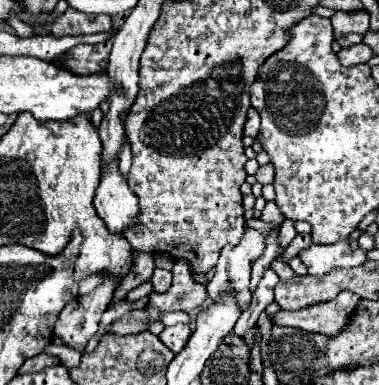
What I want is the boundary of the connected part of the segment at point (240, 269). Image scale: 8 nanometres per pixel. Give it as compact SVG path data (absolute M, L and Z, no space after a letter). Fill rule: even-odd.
M246 228L246 234L238 246L224 246L214 270L214 278L208 282L208 296L212 300L218 300L220 292L232 290L236 292L238 308L242 312L248 310L252 298L248 290L250 266L258 256L262 256L264 246L264 236L256 234L256 230L252 228ZM226 282L230 282L232 286L226 286Z

